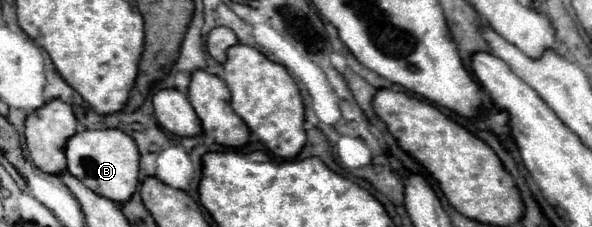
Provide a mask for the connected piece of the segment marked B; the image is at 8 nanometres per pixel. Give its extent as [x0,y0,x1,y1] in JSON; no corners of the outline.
[66,128,140,204]

